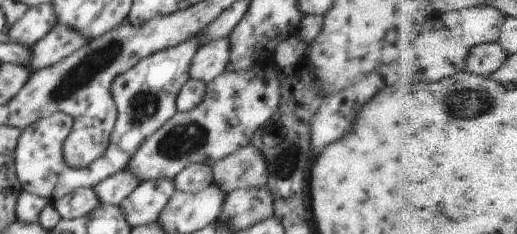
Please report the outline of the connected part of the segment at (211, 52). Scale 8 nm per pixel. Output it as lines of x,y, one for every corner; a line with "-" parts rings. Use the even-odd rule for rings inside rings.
229,36
200,46
197,53
193,55
193,61
189,67
189,79
211,83
213,79
217,79
225,72
229,55
231,55

